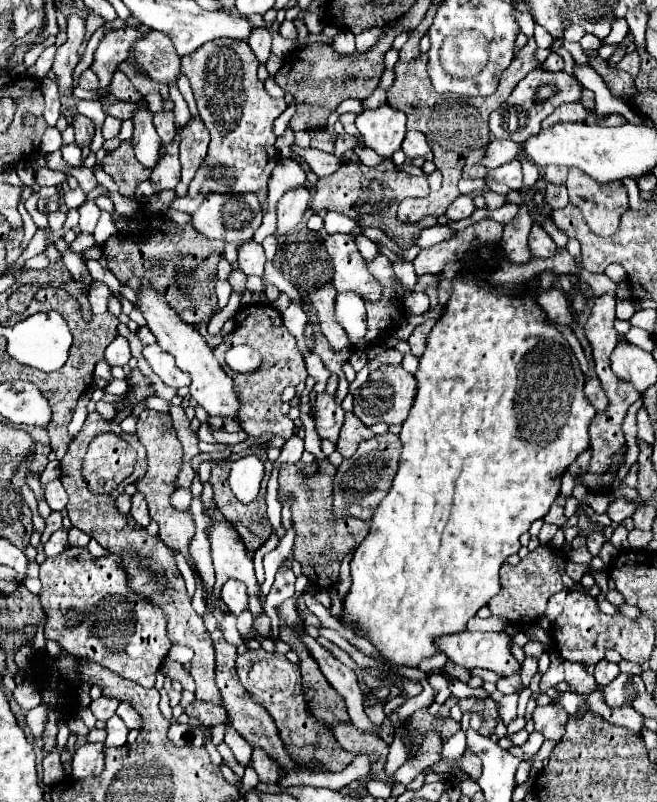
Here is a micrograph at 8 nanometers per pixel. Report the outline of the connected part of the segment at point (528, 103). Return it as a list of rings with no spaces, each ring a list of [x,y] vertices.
[[[542,69],[530,71],[510,93],[510,97],[490,115],[490,131],[496,139],[510,139],[514,143],[526,141],[530,135],[536,135],[540,131],[540,123],[562,103],[578,101],[580,99],[580,87],[574,75],[566,75],[562,71],[558,73],[546,73]]]

